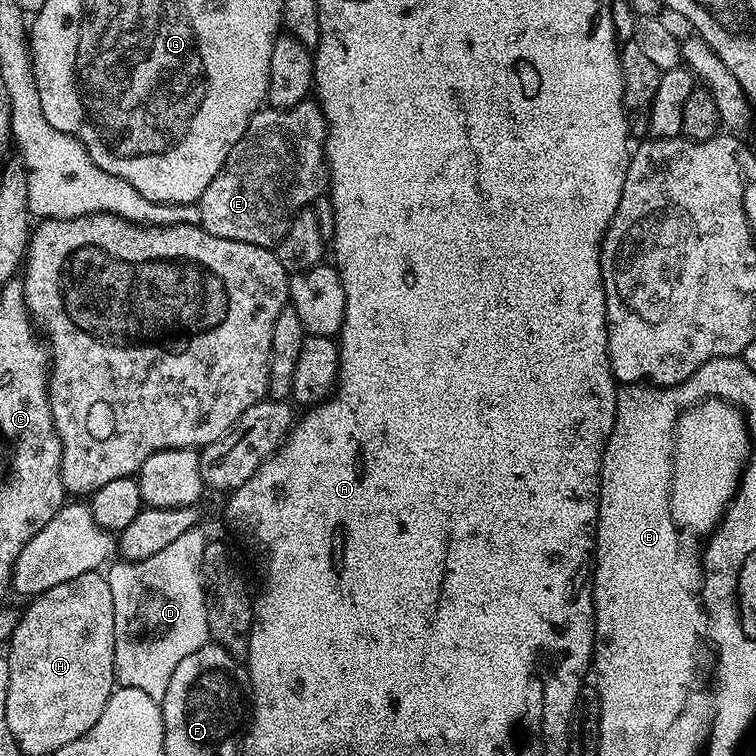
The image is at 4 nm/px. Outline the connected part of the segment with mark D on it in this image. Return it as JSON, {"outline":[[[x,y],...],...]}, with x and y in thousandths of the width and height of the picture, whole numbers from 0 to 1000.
{"outline":[[[261,696],[246,701],[210,733],[192,741],[149,745],[140,757],[151,791],[153,905],[188,913],[208,929],[217,925],[225,892],[230,892],[235,876],[278,847],[270,767],[265,762],[267,733],[278,714],[267,700]]]}

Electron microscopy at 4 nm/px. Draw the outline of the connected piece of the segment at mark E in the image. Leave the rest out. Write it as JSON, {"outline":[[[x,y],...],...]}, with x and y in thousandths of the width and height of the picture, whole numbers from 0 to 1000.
{"outline":[[[406,132],[381,144],[344,144],[333,153],[320,184],[306,194],[294,225],[261,266],[263,298],[283,313],[331,320],[348,328],[365,327],[388,287],[398,276],[414,271],[435,245],[433,212],[429,209],[431,180],[433,159],[417,134]]]}

